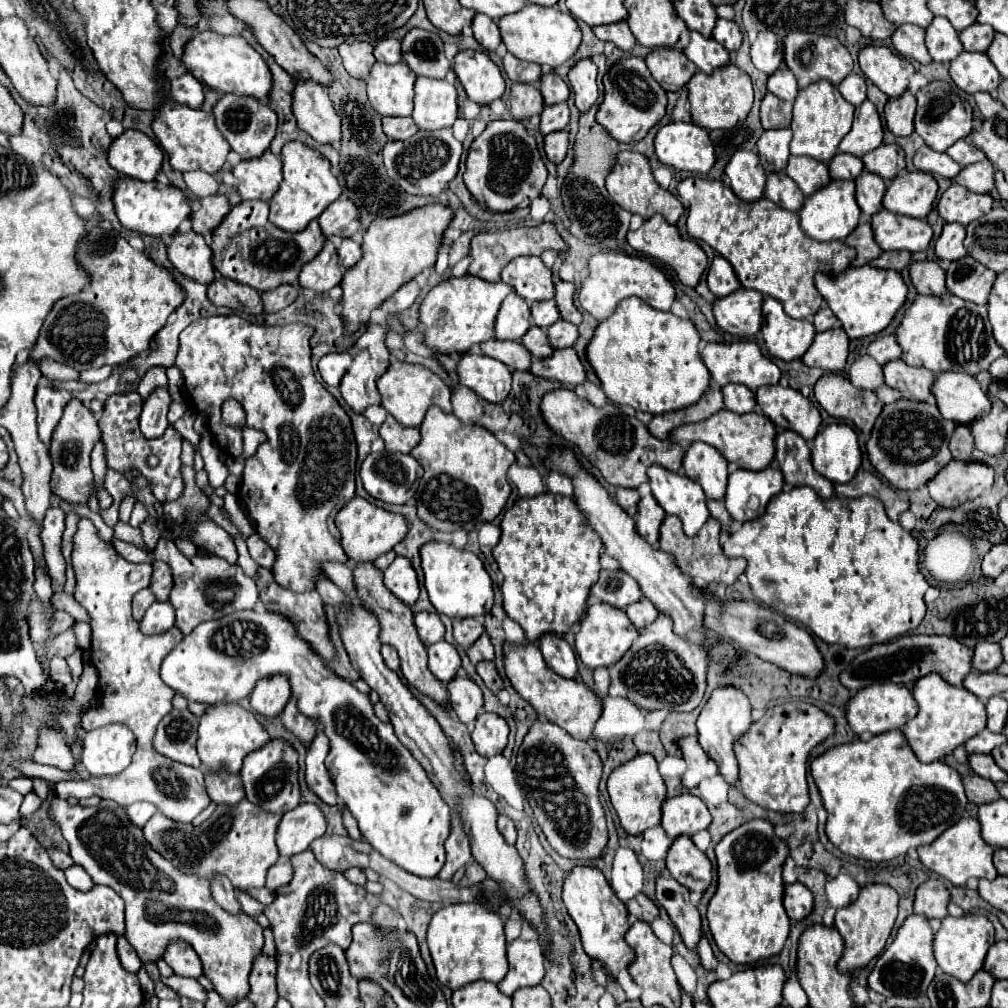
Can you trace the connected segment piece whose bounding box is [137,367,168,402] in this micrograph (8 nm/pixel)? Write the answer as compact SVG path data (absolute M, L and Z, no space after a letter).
M152 367L145 373L144 378L138 384L137 392L141 395L144 402L152 390L158 387L167 388L167 383L166 369L163 367Z

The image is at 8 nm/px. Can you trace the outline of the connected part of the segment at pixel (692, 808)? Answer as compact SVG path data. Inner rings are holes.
M684 792L674 798L666 798L662 804L662 828L668 838L678 838L682 834L692 836L698 830L708 828L712 816L702 798Z

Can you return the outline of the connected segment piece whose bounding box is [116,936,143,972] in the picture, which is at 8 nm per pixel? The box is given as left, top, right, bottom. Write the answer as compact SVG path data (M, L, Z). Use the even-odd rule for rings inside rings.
M124 936L118 938L118 946L116 946L116 948L118 948L118 956L120 956L122 966L124 966L126 970L130 970L130 972L138 972L143 964L136 951Z

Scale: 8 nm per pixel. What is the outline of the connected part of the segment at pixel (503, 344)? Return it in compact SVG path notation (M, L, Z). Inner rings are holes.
M486 340L480 344L482 352L490 358L496 358L504 362L506 366L512 366L516 370L530 370L532 354L520 344L520 342L506 342L506 340Z

